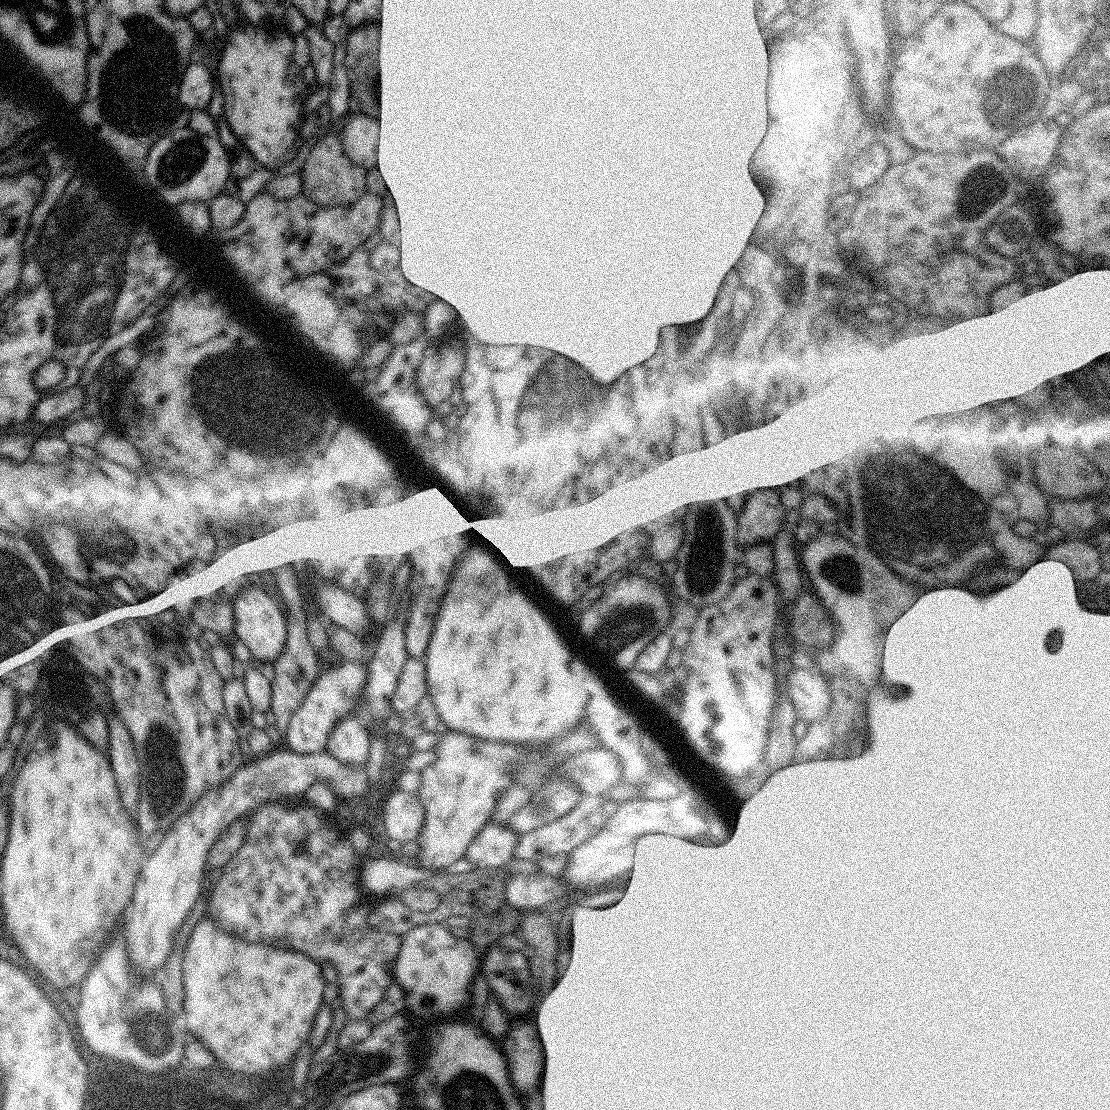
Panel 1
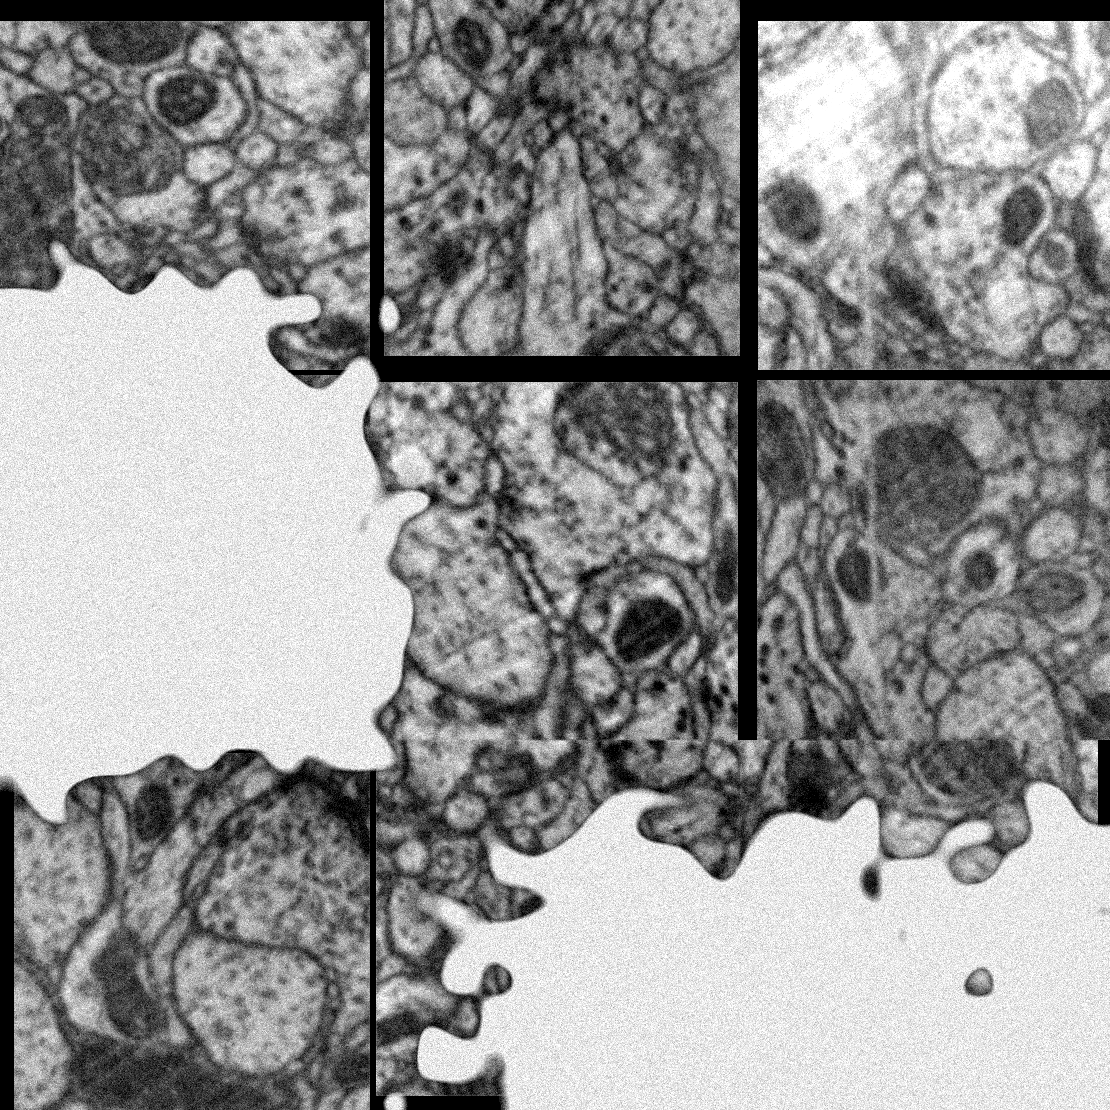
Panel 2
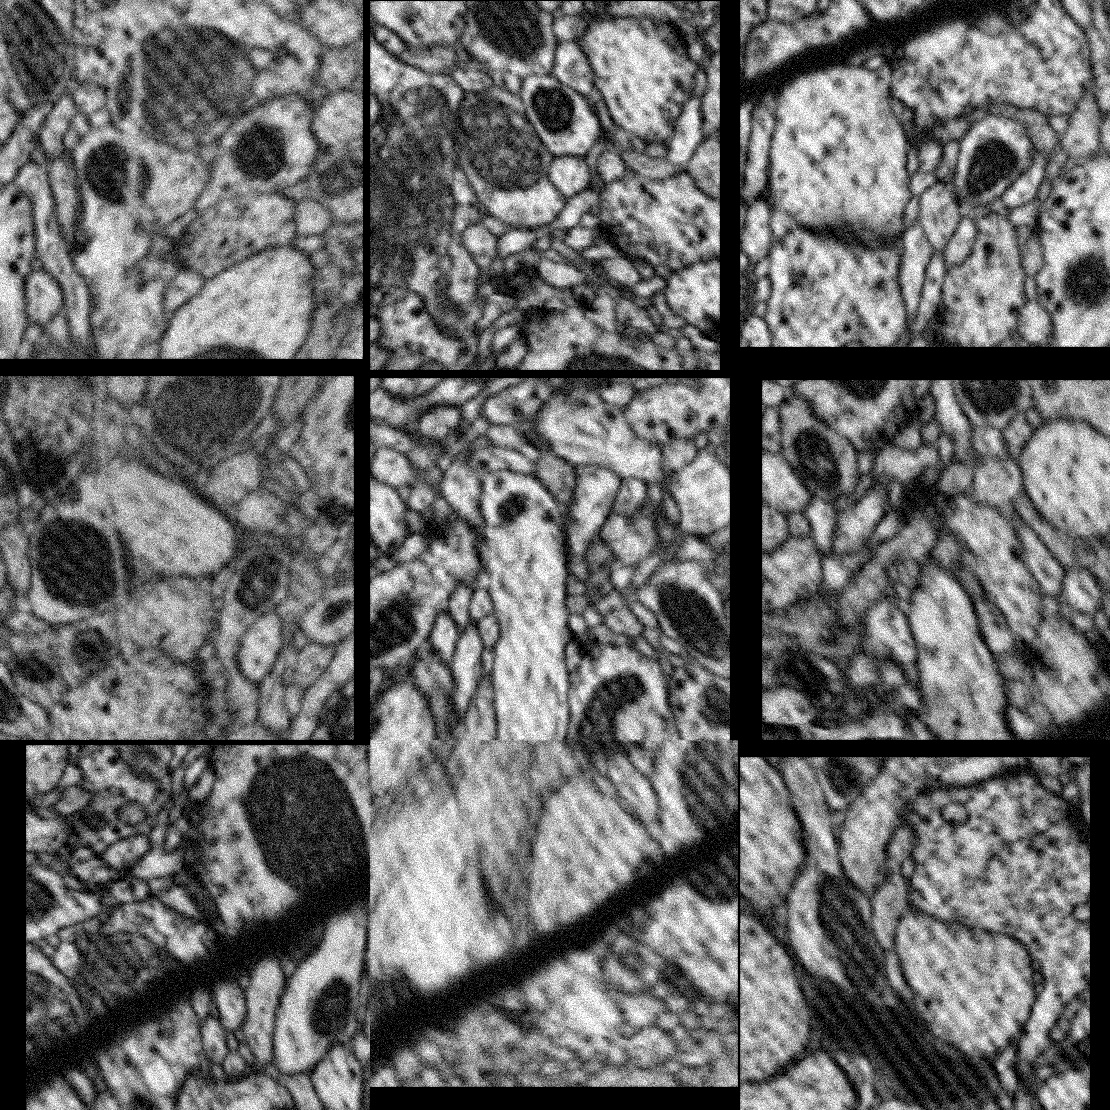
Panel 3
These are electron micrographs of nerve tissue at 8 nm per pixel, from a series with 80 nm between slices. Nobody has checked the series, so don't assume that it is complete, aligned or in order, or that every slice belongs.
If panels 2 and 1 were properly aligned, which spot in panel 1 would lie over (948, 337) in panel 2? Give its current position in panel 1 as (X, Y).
(890, 295)

